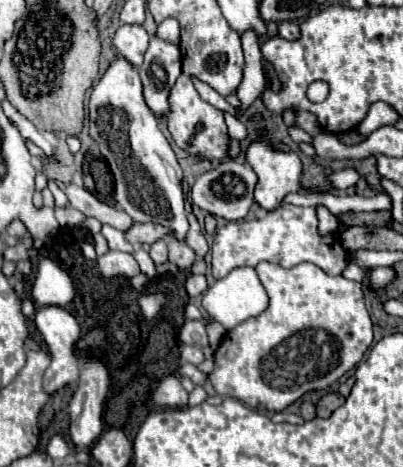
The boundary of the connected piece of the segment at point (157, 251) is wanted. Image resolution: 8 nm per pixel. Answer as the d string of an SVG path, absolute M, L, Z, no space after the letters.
M158 241L156 245L152 245L150 249L150 257L156 265L162 265L168 261L168 249L166 249L166 241Z

